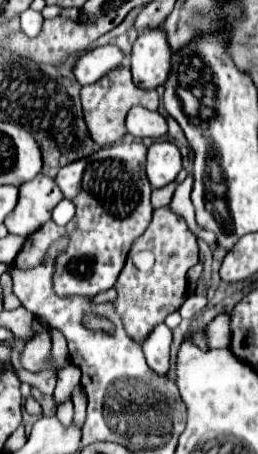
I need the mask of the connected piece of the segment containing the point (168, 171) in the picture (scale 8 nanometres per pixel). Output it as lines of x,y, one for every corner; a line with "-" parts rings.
158,141
148,149
146,175
152,187
166,187
176,179
182,169
182,157
172,141

